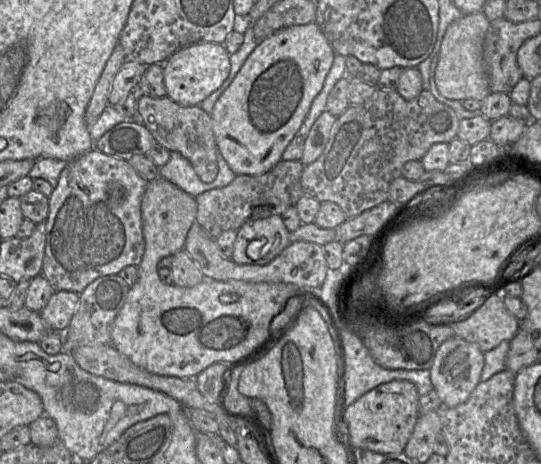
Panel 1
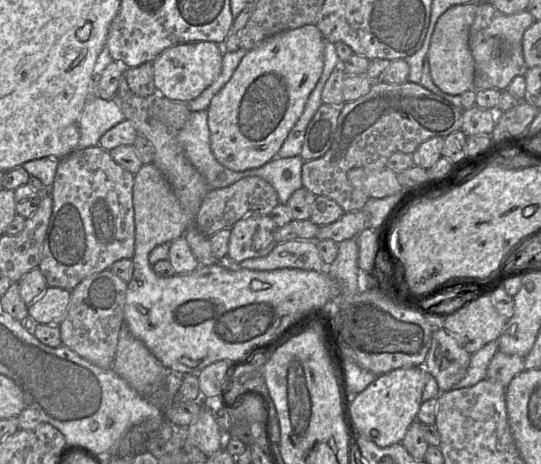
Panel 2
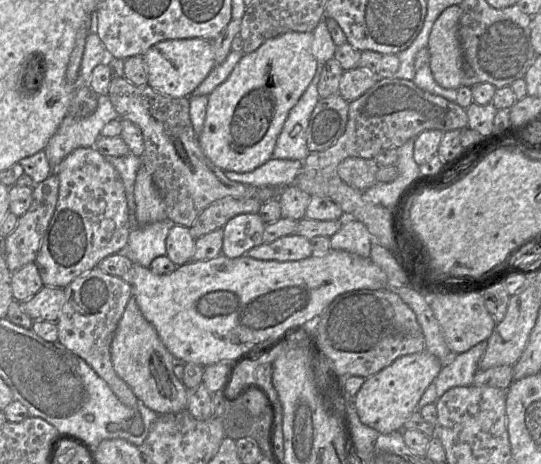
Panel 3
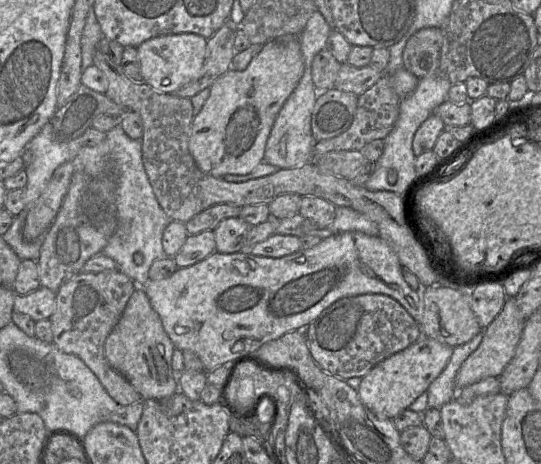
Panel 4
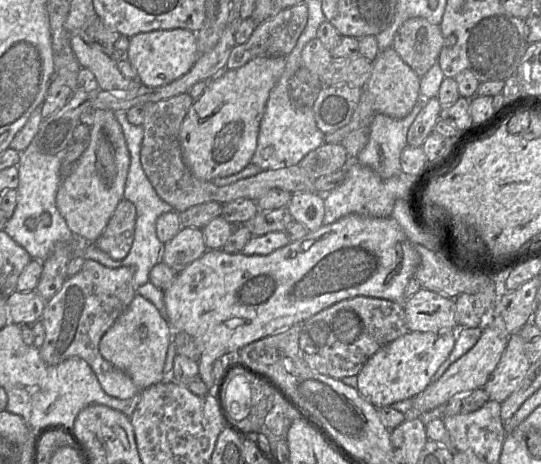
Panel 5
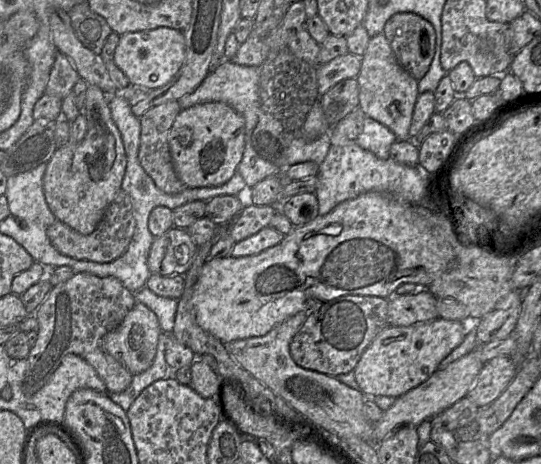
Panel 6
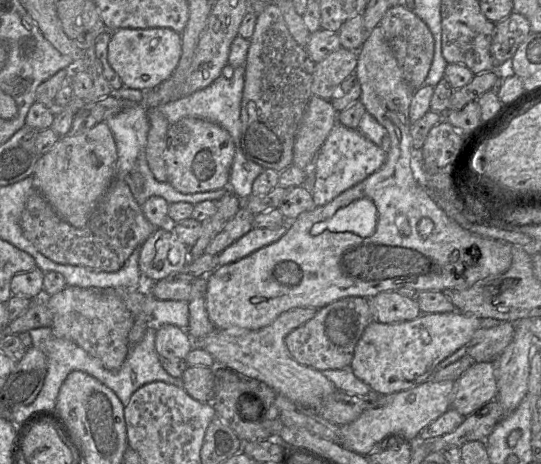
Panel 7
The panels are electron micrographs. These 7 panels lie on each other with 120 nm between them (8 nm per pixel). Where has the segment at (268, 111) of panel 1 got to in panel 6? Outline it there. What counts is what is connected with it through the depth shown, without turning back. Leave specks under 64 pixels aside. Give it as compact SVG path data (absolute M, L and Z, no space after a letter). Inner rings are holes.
M206 102L182 109L169 132L172 164L178 178L191 188L215 187L236 172L246 144L245 120L223 102Z

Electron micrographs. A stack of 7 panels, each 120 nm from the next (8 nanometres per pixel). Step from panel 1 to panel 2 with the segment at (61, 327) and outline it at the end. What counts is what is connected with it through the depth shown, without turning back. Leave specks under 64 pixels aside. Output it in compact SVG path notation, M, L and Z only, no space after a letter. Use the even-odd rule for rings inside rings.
M48 286L44 293L28 305L29 317L39 324L60 325L66 316L71 291Z

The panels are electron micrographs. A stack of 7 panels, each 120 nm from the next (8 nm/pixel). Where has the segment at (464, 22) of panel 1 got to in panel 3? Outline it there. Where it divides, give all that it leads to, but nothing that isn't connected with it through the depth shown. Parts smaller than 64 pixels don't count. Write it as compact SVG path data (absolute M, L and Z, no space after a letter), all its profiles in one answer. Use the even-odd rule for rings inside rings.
M452 5L438 16L429 40L429 66L434 80L446 89L457 90L462 86L463 57L458 37L461 9Z

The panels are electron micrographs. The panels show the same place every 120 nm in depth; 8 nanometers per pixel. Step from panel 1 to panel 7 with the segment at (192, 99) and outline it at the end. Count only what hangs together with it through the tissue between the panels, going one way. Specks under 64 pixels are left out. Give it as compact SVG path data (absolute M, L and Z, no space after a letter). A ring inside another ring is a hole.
M122 28L112 31L108 62L125 87L146 92L172 75L179 63L181 48L181 34L170 28Z

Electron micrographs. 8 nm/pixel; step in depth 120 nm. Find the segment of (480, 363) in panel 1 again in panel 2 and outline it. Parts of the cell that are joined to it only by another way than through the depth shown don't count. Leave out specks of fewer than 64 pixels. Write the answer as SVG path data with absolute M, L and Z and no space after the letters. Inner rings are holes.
M443 327L432 334L431 347L423 367L436 379L441 392L455 389L470 365L469 354L457 338Z

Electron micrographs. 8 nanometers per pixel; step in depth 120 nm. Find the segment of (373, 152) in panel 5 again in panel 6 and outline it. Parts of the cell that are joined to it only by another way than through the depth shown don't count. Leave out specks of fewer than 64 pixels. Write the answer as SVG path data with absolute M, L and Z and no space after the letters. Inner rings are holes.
M366 116L363 131L355 142L378 158L387 160L390 158L390 147L396 141L397 138L391 130Z

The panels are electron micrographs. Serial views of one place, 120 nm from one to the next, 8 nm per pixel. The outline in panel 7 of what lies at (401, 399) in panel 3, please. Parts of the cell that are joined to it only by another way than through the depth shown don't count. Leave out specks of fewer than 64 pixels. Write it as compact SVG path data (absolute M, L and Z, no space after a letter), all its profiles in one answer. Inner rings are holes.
M460 311L421 314L416 319L397 323L372 321L359 339L350 367L354 375L381 395L389 395L413 388L429 380L437 365L466 345L480 328L480 318Z

